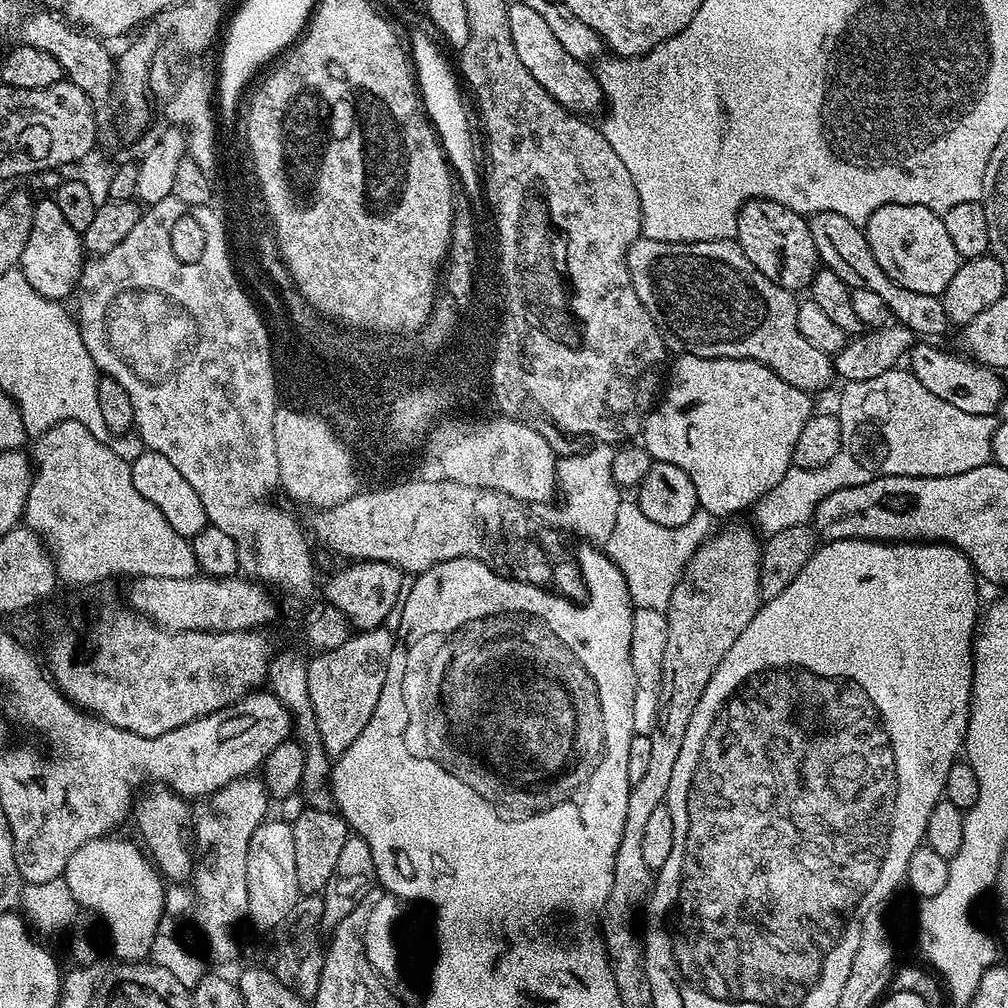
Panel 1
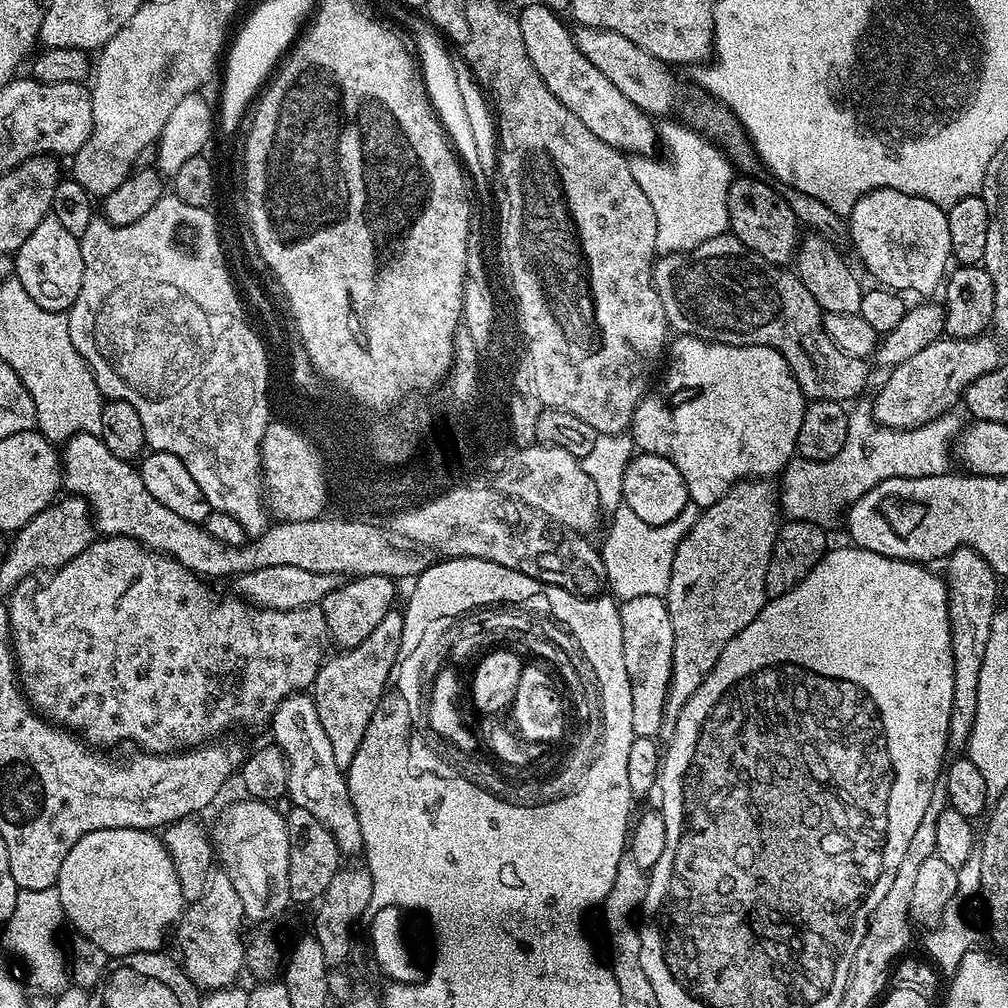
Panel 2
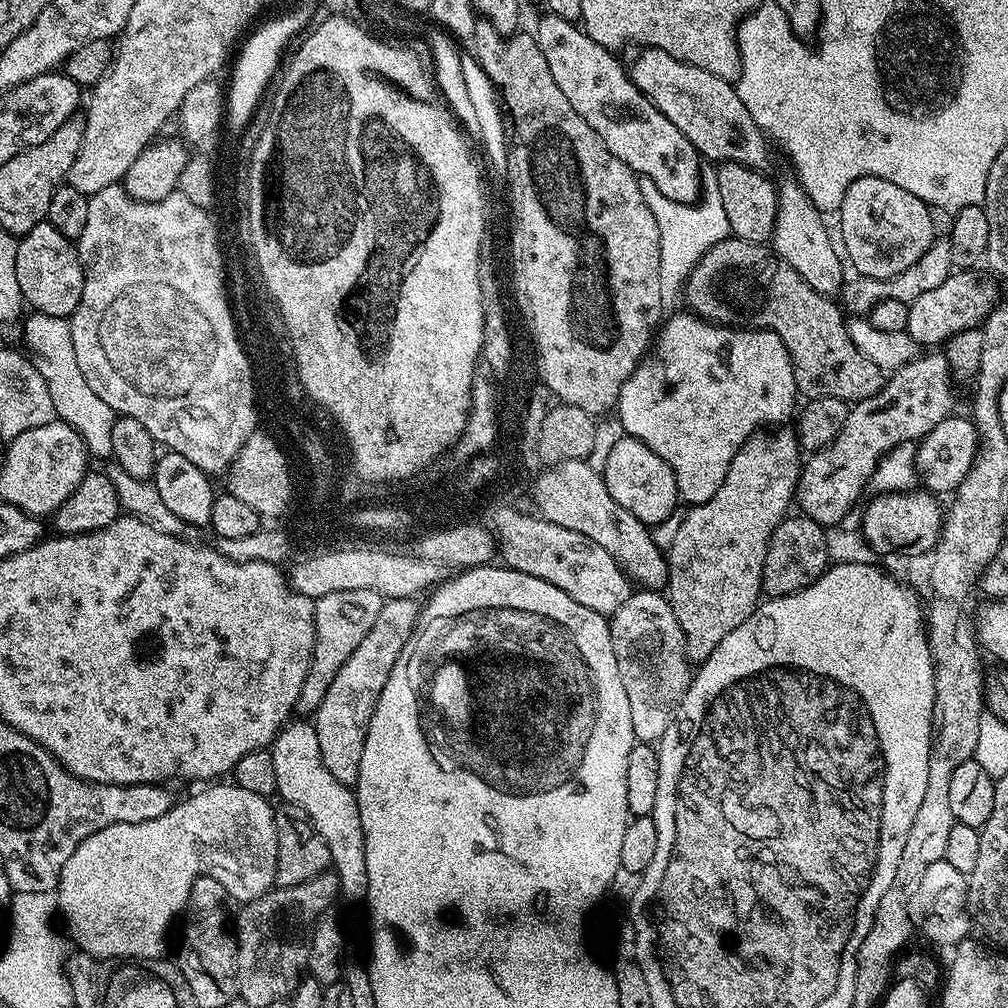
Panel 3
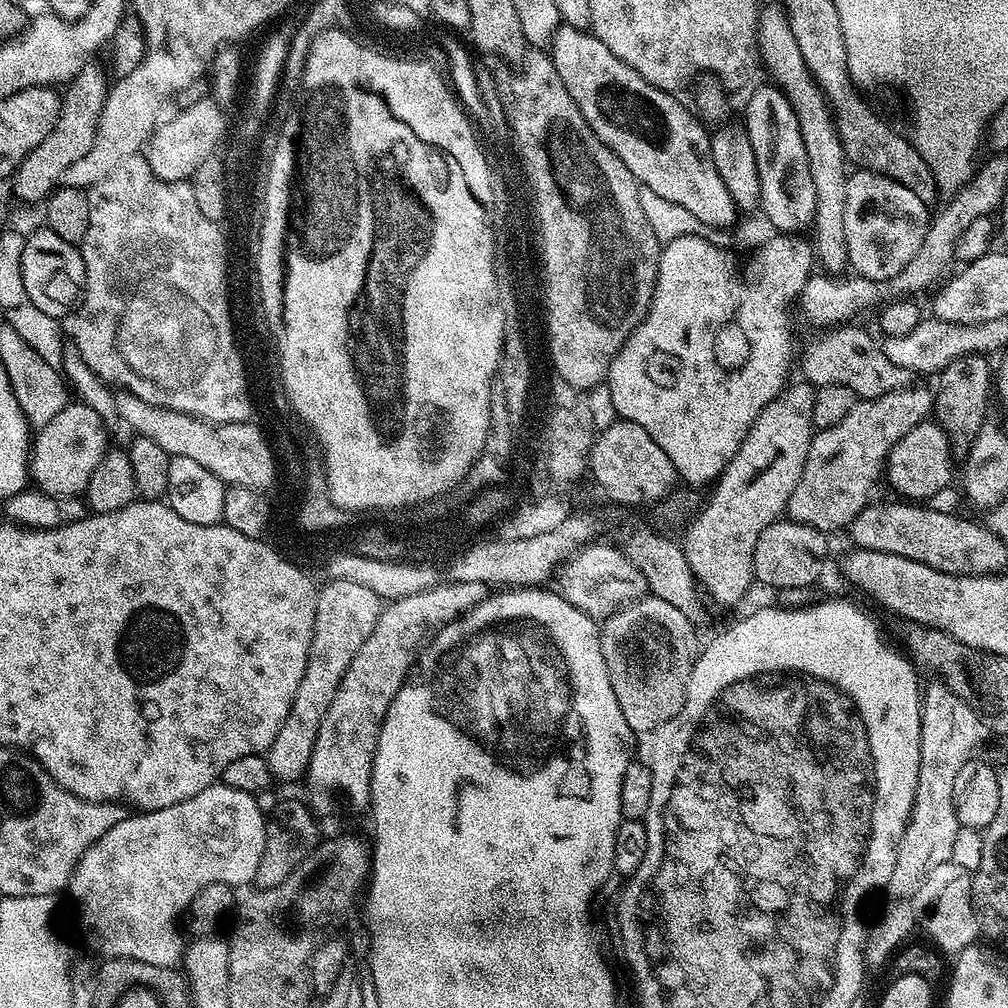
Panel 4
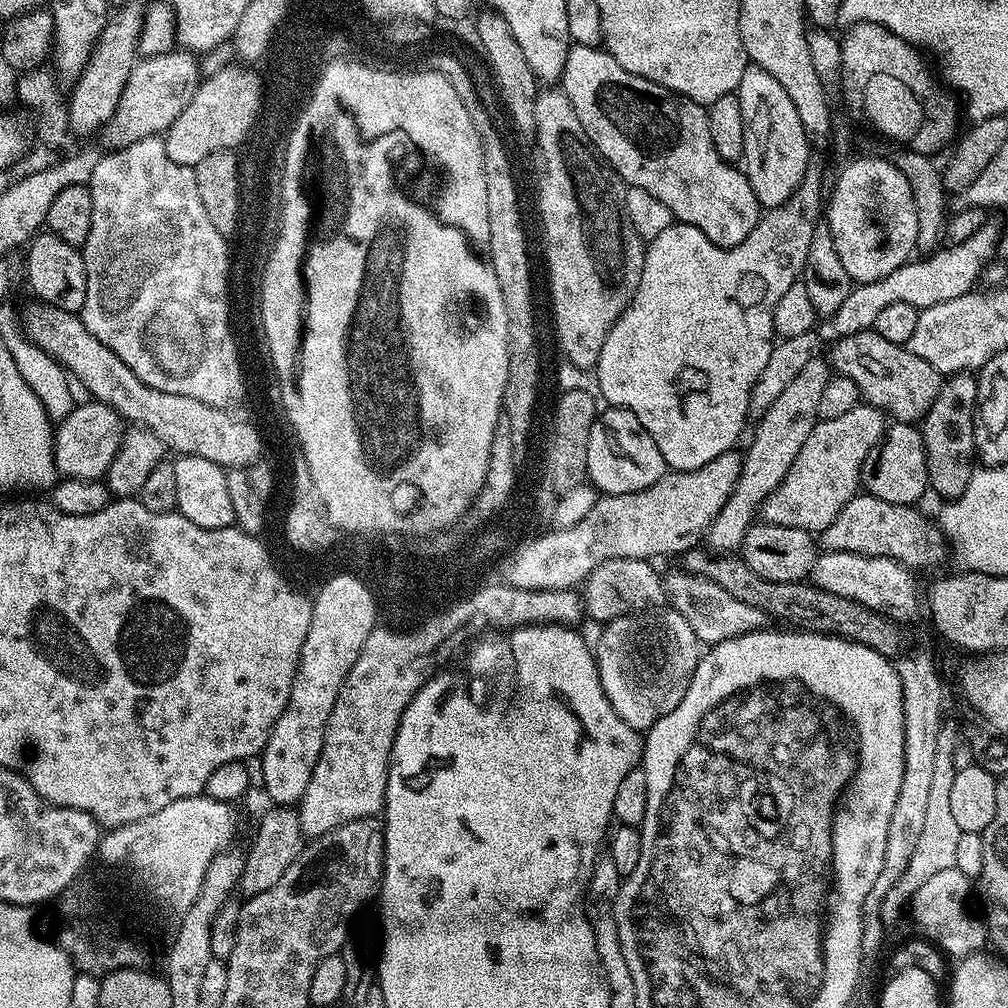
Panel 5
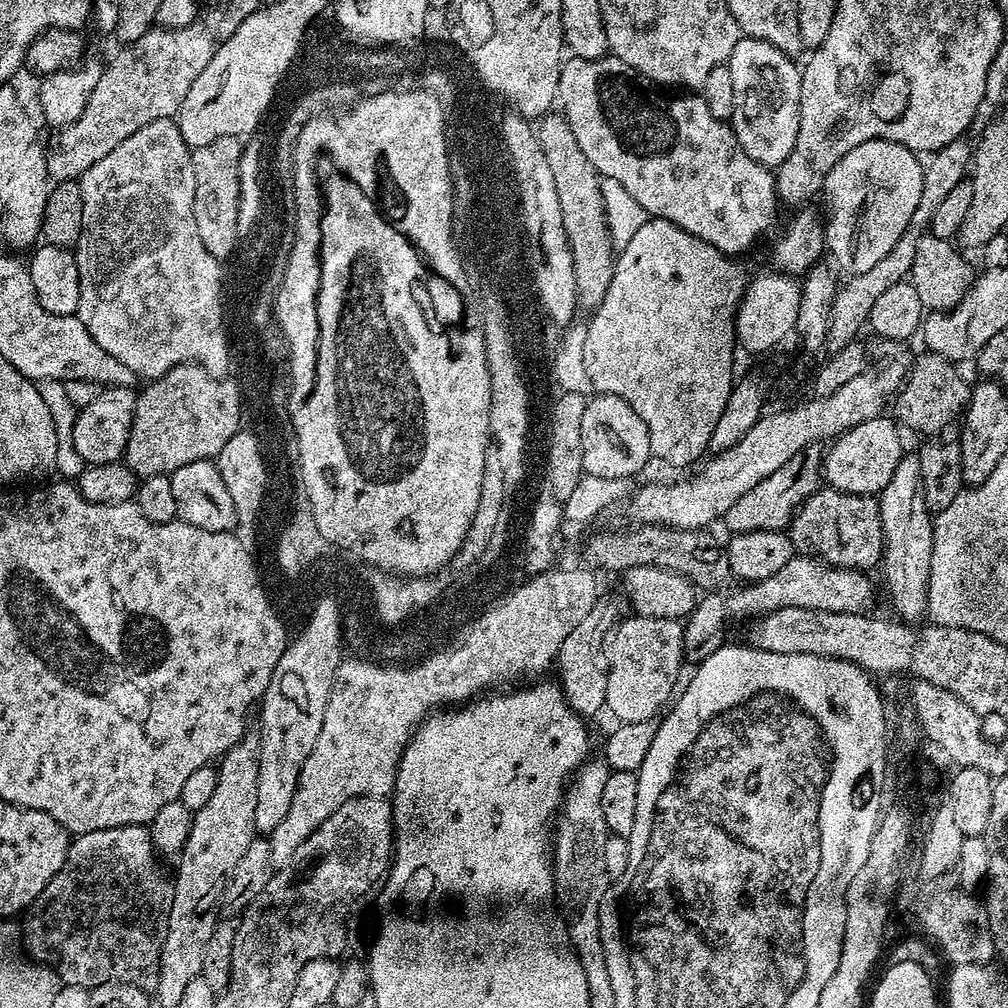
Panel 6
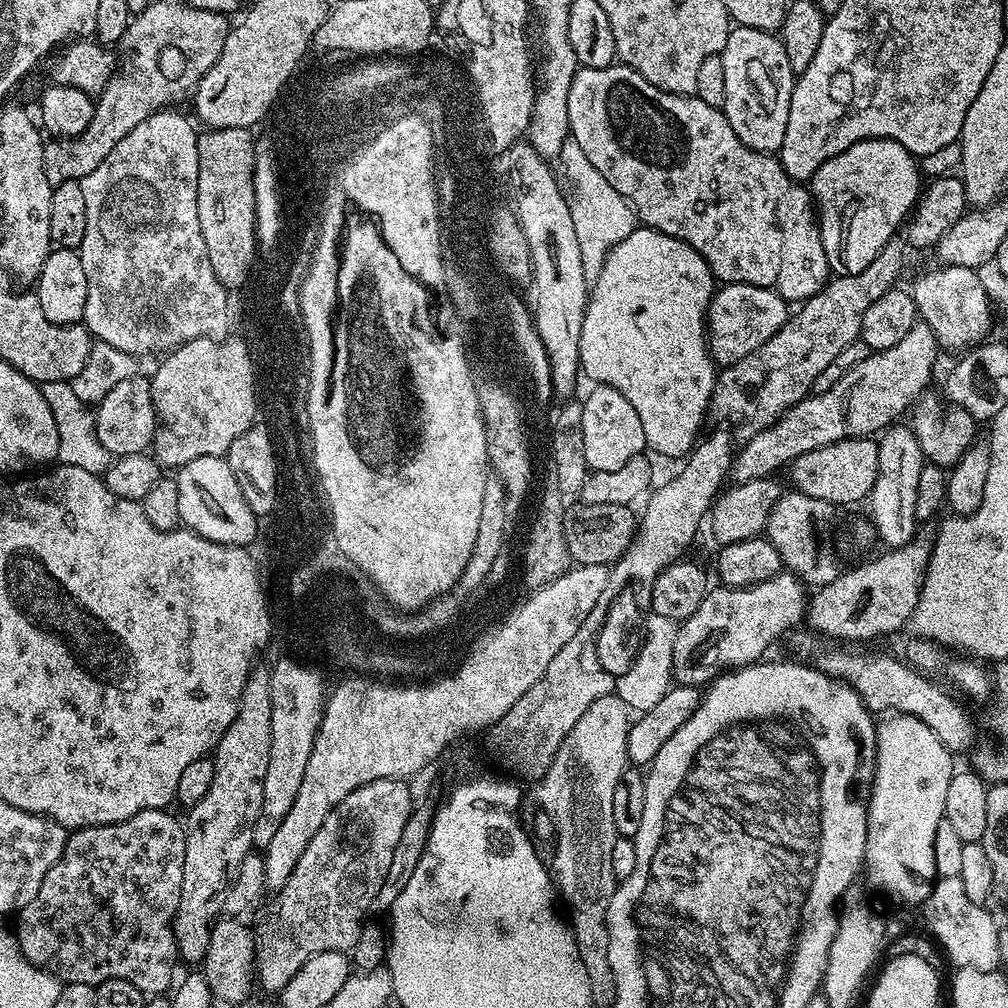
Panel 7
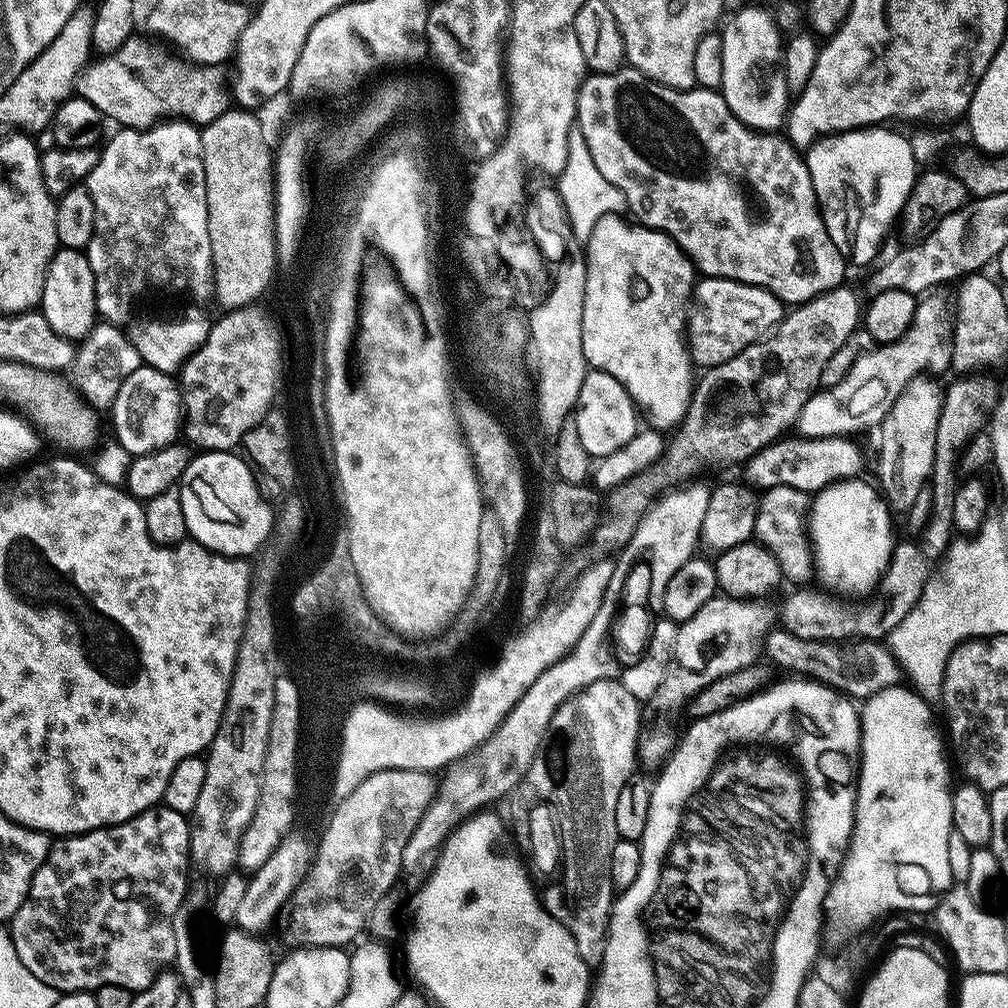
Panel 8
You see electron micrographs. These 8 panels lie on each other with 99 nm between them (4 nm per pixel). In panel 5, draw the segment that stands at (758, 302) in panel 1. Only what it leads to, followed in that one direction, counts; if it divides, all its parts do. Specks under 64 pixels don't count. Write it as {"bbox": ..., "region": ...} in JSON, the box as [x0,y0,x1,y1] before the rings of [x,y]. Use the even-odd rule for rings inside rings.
{"bbox":[830,330,942,422],"region":[[[875,330],[841,336],[831,345],[830,364],[839,375],[858,386],[861,397],[896,422],[920,422],[930,410],[942,383],[942,374],[903,344],[886,342]]]}

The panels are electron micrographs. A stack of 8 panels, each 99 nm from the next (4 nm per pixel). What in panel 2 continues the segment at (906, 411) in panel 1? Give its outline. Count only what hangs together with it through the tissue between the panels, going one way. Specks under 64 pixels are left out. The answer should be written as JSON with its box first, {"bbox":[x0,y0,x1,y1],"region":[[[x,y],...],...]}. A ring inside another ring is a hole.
{"bbox":[778,403,962,530],"region":[[[857,403],[855,405],[857,408],[855,409],[853,407],[848,413],[846,443],[842,445],[842,450],[838,450],[838,454],[834,454],[834,458],[830,458],[829,460],[806,460],[803,458],[793,458],[789,460],[788,465],[784,468],[782,475],[778,480],[778,491],[780,493],[780,511],[788,520],[810,522],[811,524],[816,524],[819,528],[832,530],[832,527],[834,527],[836,523],[838,523],[838,525],[841,523],[842,517],[854,501],[858,498],[862,498],[868,490],[873,490],[874,486],[878,486],[880,482],[885,482],[886,479],[890,478],[922,478],[923,476],[938,475],[949,471],[950,466],[948,466],[948,456],[950,460],[950,453],[953,451],[954,445],[962,431],[962,423],[960,424],[958,417],[952,416],[953,414],[945,414],[943,416],[936,416],[930,422],[926,422],[917,428],[890,428],[887,424],[880,424],[874,419],[873,409],[869,407],[869,405],[867,408],[866,405],[859,404],[860,403]]]}

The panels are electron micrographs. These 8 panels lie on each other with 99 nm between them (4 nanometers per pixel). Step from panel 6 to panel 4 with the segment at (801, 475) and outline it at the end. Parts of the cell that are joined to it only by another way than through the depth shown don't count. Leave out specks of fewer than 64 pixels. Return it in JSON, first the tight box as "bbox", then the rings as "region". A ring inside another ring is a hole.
{"bbox":[787,387,933,534],"region":[[[916,387],[899,388],[872,400],[857,399],[850,414],[838,426],[819,429],[813,435],[802,478],[798,478],[794,494],[790,494],[787,519],[814,526],[825,534],[851,525],[854,517],[868,507],[868,495],[885,471],[890,450],[914,426],[932,416],[933,389]]]}

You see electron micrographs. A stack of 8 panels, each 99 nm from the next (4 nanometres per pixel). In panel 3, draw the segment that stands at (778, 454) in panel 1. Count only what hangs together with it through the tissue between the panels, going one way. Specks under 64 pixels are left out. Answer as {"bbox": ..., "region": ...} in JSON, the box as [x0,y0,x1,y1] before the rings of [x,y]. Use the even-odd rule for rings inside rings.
{"bbox":[614,311,798,506],"region":[[[683,311],[678,313],[677,316],[669,315],[661,323],[650,351],[640,361],[640,364],[634,370],[634,374],[630,374],[630,378],[626,378],[626,382],[616,399],[614,412],[622,422],[624,435],[633,436],[634,439],[650,446],[650,450],[654,450],[654,454],[658,454],[658,458],[662,458],[662,462],[666,462],[666,466],[670,466],[670,470],[676,479],[676,491],[679,499],[683,503],[685,500],[685,505],[691,506],[714,498],[714,490],[718,490],[718,486],[722,486],[722,478],[726,478],[726,470],[730,466],[734,454],[738,454],[738,450],[751,436],[757,435],[765,426],[783,425],[787,421],[784,419],[788,415],[790,415],[789,417],[793,415],[794,409],[797,407],[798,393],[794,382],[794,370],[790,362],[790,354],[786,354],[786,346],[782,346],[782,338],[778,338],[778,334],[768,332],[764,328],[738,328],[714,324],[710,320],[703,320],[702,317],[693,314],[691,311]]]}

